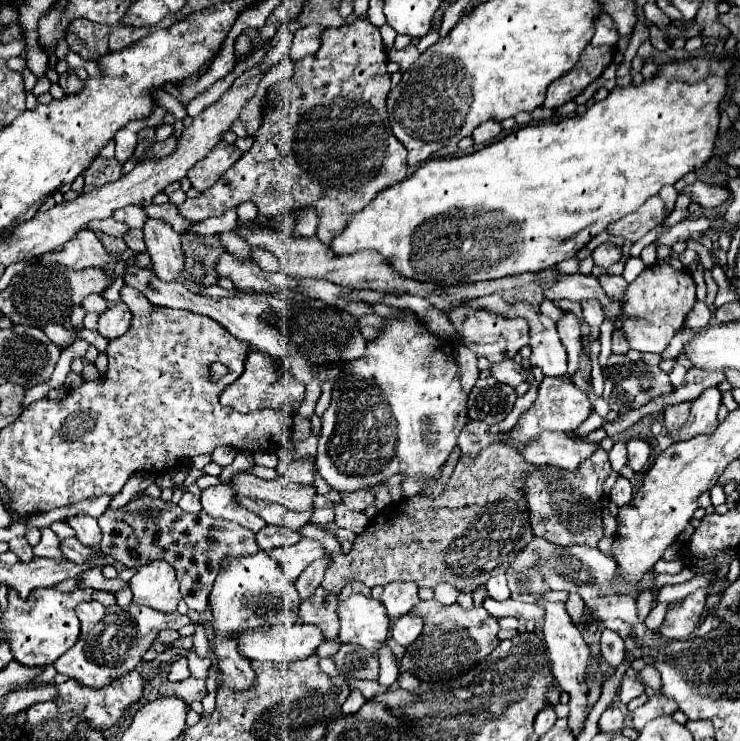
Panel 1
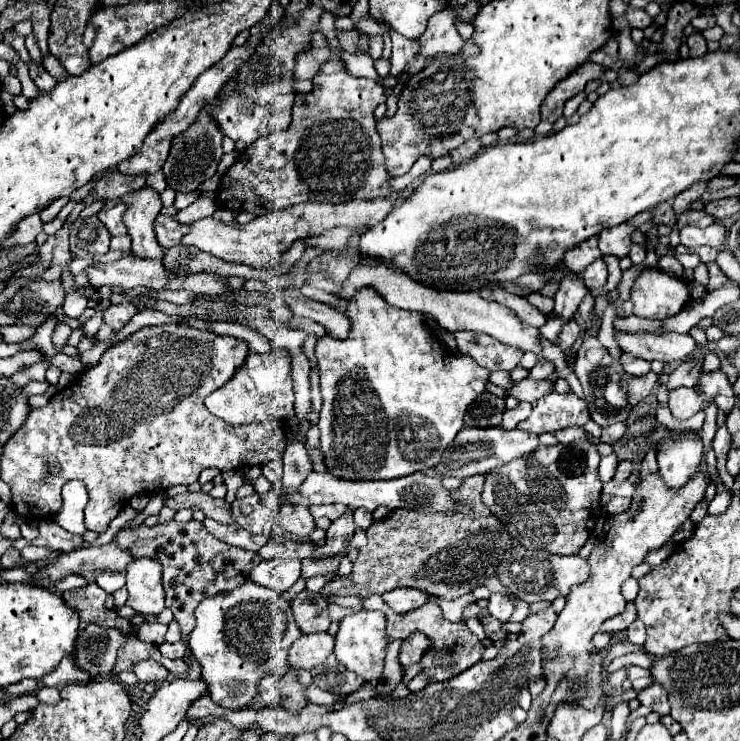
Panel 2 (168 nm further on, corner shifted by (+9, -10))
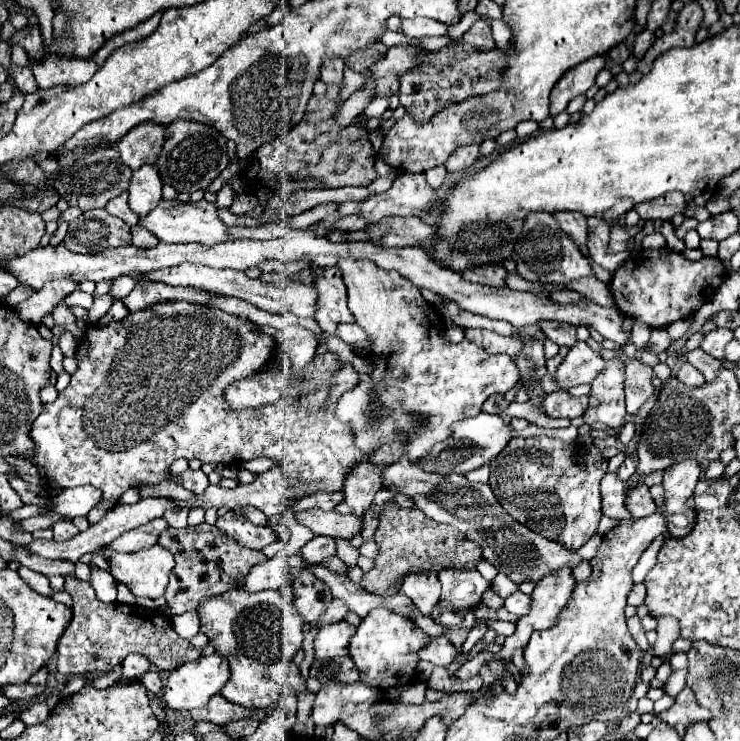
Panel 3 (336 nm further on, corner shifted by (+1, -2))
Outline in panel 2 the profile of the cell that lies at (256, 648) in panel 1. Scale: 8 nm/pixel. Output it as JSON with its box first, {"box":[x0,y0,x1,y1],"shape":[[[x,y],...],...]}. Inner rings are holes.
{"box":[288,632,334,670],"shape":[[[328,632],[306,634],[292,644],[288,652],[288,662],[292,670],[300,670],[300,668],[312,670],[314,666],[326,662],[326,658],[332,652],[334,652],[334,636],[330,636]]]}

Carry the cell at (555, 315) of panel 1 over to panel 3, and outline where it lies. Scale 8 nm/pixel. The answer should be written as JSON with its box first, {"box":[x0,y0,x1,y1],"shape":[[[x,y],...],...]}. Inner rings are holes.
{"box":[462,266,508,288],"shape":[[[484,266],[482,270],[466,270],[466,274],[462,274],[462,276],[470,282],[506,288],[506,276],[508,274],[506,274],[504,266]]]}

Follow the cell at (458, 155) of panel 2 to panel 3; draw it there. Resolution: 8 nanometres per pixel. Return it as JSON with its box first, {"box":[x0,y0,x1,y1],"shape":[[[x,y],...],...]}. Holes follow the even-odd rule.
{"box":[446,144,480,172],"shape":[[[478,144],[460,146],[460,148],[456,148],[456,150],[452,152],[452,156],[446,160],[446,168],[448,168],[450,172],[456,172],[456,170],[460,170],[460,168],[466,168],[466,166],[470,166],[470,164],[476,160],[478,152],[480,152],[480,146],[478,146]]]}

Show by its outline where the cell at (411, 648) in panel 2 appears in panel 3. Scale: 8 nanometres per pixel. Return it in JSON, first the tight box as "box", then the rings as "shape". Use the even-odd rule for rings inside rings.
{"box":[418,636,458,668],"shape":[[[446,636],[432,638],[422,650],[418,650],[418,656],[422,660],[428,660],[434,666],[444,666],[444,668],[448,664],[452,664],[452,660],[454,660],[456,654],[458,654],[458,650],[454,648],[454,644]]]}

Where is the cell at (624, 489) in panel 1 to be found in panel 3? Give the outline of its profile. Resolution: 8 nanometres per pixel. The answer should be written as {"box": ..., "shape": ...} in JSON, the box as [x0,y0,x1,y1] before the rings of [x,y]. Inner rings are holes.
{"box":[626,484,656,518],"shape":[[[640,484],[640,486],[634,486],[626,492],[626,508],[628,512],[634,516],[634,518],[642,518],[646,514],[652,514],[656,512],[656,504],[650,496],[650,490],[646,484]]]}

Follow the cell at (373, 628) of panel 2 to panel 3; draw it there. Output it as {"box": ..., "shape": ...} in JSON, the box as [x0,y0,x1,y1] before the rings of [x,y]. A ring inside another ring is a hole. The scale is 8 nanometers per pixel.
{"box":[350,608,430,688],"shape":[[[376,608],[368,616],[362,618],[360,626],[356,628],[354,636],[350,638],[350,658],[354,660],[356,668],[362,674],[362,682],[374,688],[386,688],[388,682],[402,682],[404,676],[412,676],[416,672],[418,662],[418,648],[426,646],[430,640],[410,618],[396,614],[386,608]]]}

